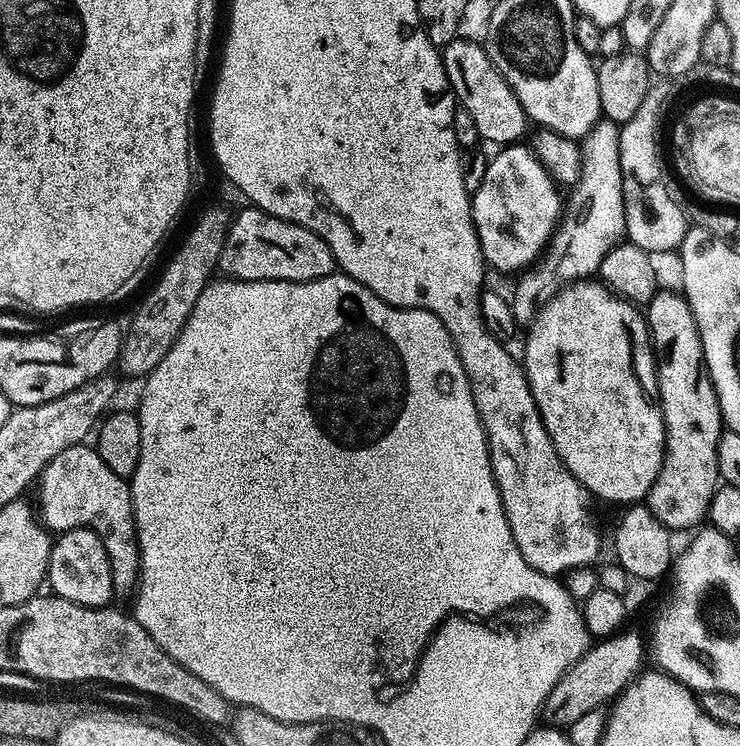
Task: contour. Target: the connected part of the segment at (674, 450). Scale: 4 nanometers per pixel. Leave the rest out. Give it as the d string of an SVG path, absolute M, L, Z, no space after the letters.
M657 291L654 299L646 305L646 319L648 335L652 338L656 358L656 384L660 388L660 409L664 412L664 461L658 478L646 497L646 506L669 530L692 527L695 529L705 523L716 489L722 483L718 470L718 442L722 431L720 403L712 380L708 377L702 338L698 334L694 314L683 295L679 291Z

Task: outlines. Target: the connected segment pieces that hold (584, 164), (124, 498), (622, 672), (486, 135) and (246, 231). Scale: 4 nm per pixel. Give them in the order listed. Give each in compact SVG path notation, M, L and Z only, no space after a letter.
M601 118L582 137L580 176L571 185L570 192L572 197L569 200L567 197L566 207L547 248L538 263L523 273L525 284L516 293L511 293L510 303L517 321L531 321L541 308L560 293L564 285L595 277L602 266L602 258L606 258L606 254L610 254L610 250L614 250L614 246L625 239L620 128L614 121Z
M87 443L75 444L70 446L66 450L62 450L62 454L58 454L50 461L48 465L44 467L42 473L42 484L44 480L44 514L48 518L46 519L47 525L54 530L67 530L69 528L90 528L93 532L97 532L100 536L102 546L106 546L106 554L110 558L110 570L112 571L112 591L117 597L133 595L134 589L138 584L138 577L140 574L140 550L138 547L137 529L136 529L136 511L132 509L132 490L129 481L123 476L119 476L107 466L106 462L100 456L100 453L95 447L90 446Z
M621 630L615 636L609 636L601 639L599 642L593 643L587 654L554 686L554 690L548 695L548 703L546 705L546 720L548 716L547 723L549 725L561 730L568 730L578 718L589 713L590 710L604 708L609 702L615 701L616 697L640 675L642 669L645 667L646 642L645 639L643 642L636 633L628 631Z
M457 38L442 48L442 55L446 78L456 96L456 103L466 114L470 114L470 118L474 118L474 127L478 129L481 141L489 140L495 146L523 141L530 128L528 115L524 112L522 102L518 102L514 90L508 85L508 80L502 78L494 62L490 62L483 43L475 44Z
M244 206L237 216L235 213L231 217L228 225L222 268L237 280L289 280L301 284L337 271L332 247L318 238L318 234L306 230L306 226L274 218L255 206Z

